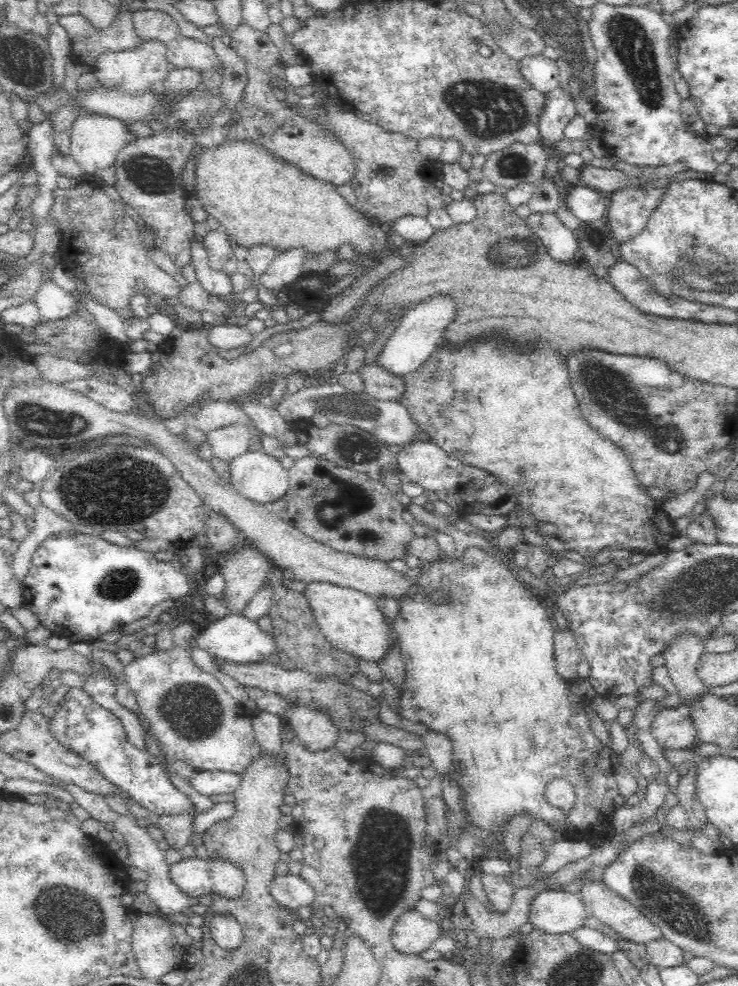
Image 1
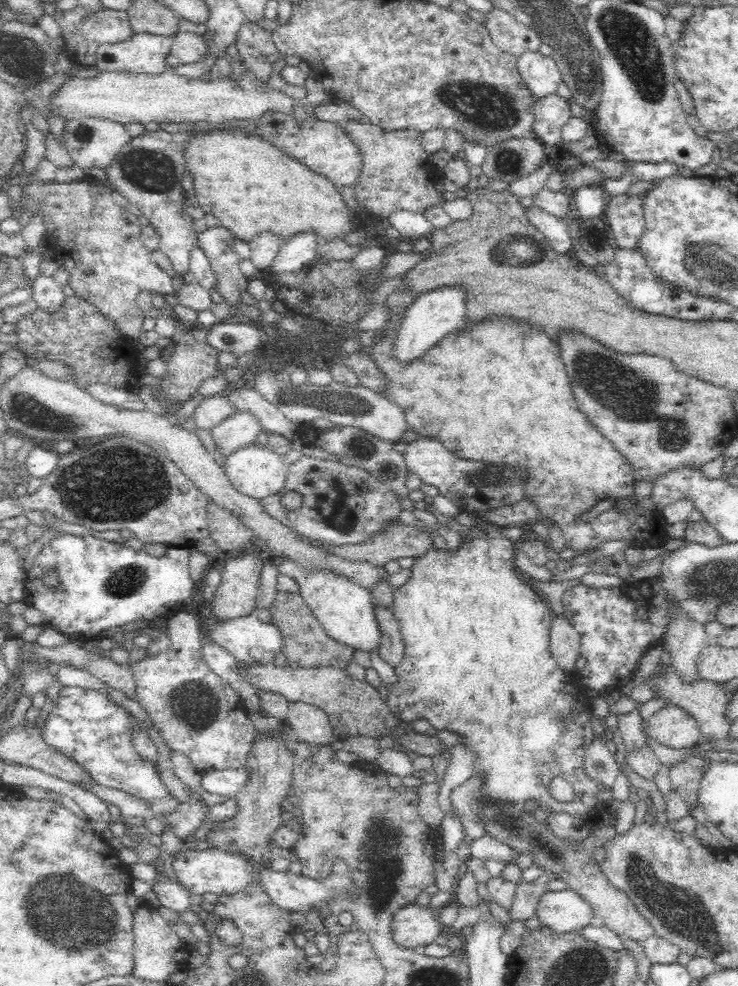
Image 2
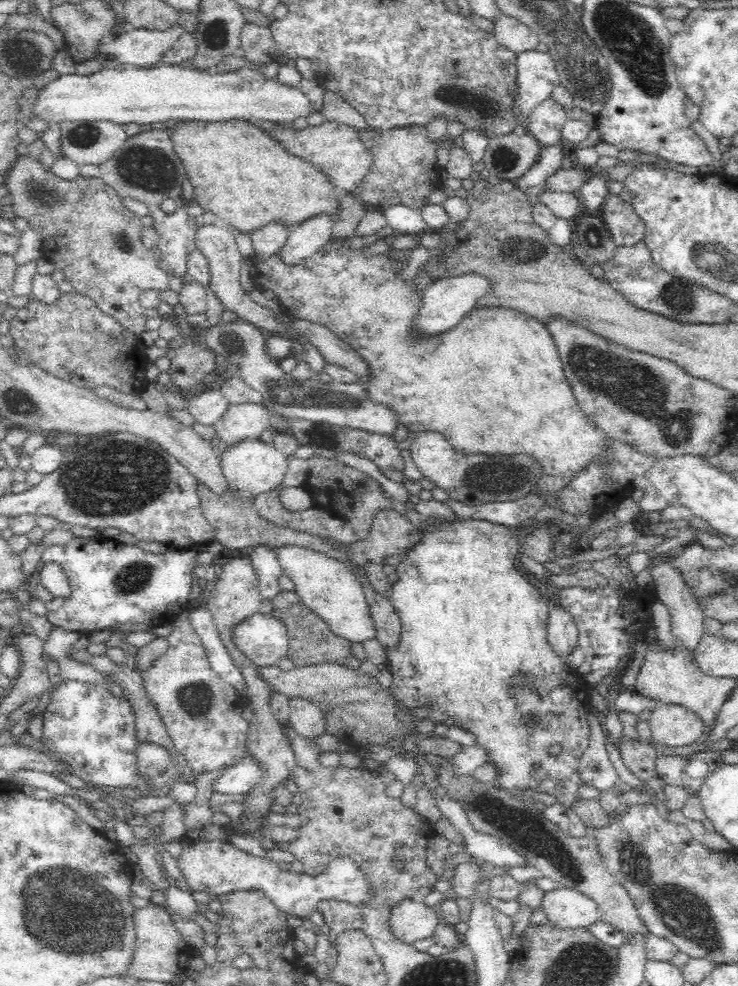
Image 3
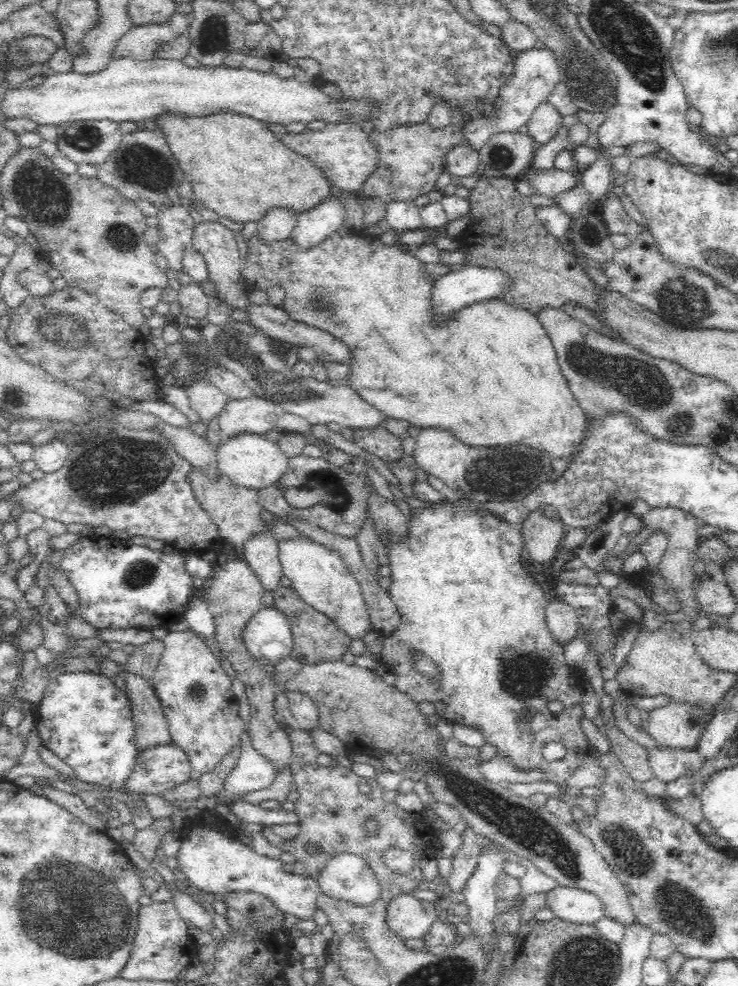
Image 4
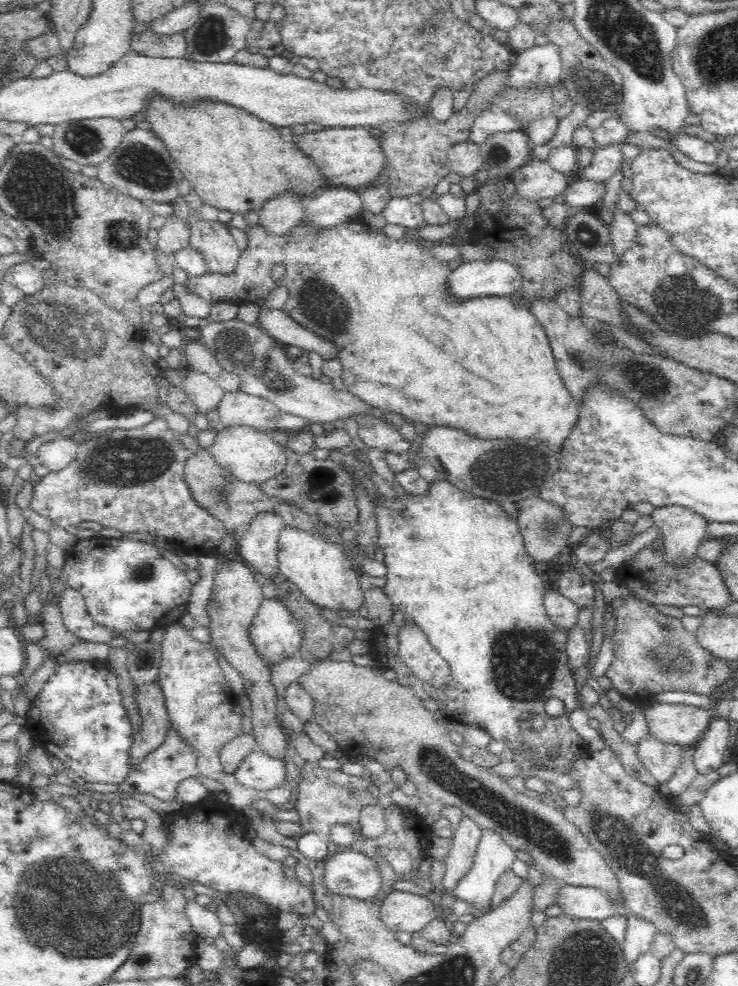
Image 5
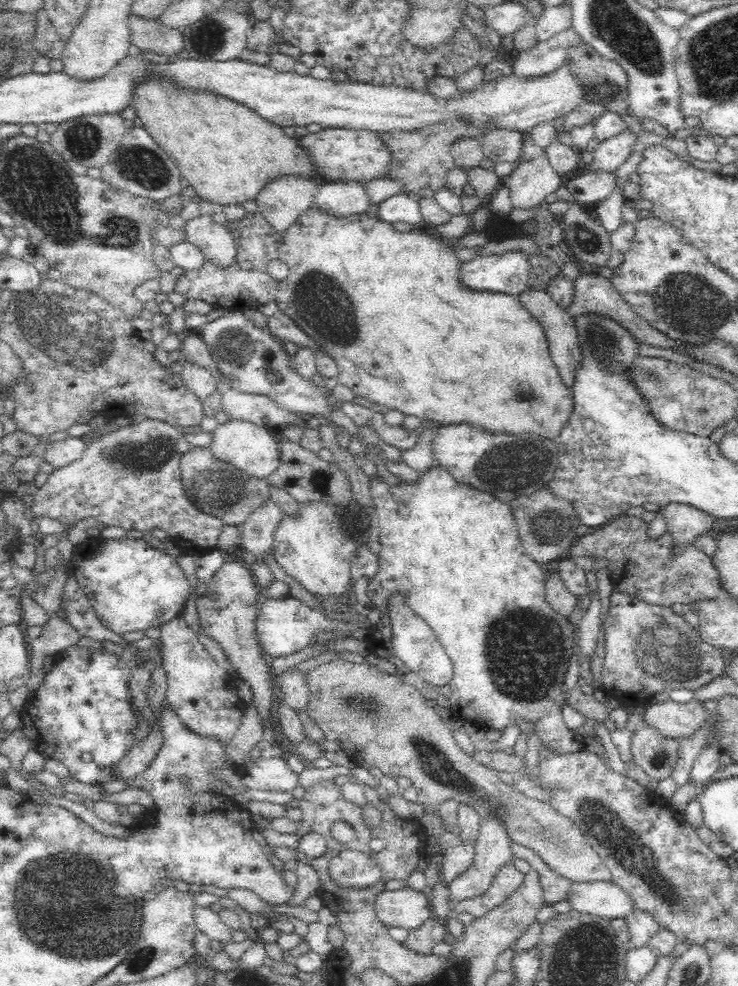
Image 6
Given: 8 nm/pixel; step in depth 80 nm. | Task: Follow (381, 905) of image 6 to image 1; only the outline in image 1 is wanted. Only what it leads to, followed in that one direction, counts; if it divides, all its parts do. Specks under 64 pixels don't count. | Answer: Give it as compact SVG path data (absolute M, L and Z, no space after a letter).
M412 909L400 916L392 928L391 946L402 956L420 956L440 940L442 934L437 922Z

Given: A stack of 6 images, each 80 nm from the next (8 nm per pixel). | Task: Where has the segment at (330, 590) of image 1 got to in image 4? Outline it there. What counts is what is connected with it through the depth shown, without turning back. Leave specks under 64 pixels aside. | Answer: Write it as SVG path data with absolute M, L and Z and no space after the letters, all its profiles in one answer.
M282 540L278 548L283 575L291 580L291 587L308 606L326 616L340 632L354 640L363 639L374 631L361 586L340 556L309 540Z

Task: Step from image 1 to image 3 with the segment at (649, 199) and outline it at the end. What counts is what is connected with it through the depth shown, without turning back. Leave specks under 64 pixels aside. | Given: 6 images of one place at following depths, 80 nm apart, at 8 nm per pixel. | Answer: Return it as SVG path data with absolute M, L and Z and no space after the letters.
M610 193L600 211L613 243L617 247L634 246L645 235L644 221L636 213L634 203Z

